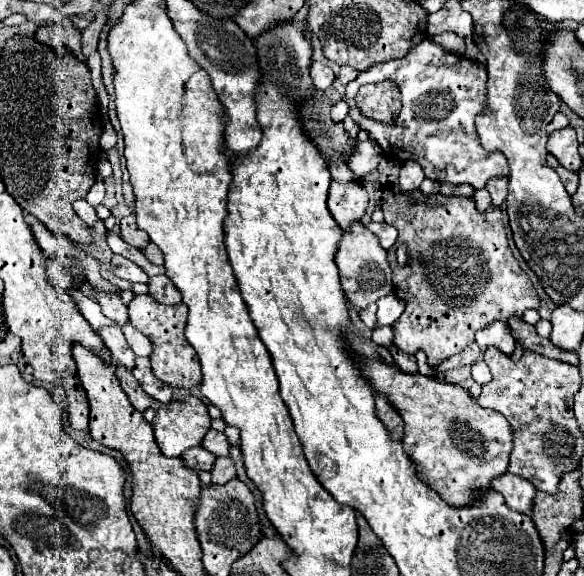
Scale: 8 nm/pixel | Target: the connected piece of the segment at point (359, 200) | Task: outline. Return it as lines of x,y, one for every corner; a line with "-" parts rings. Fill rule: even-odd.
332,180
328,190
328,210
342,230
346,230
350,222
360,220
366,212
366,206
368,194
356,180
350,180
348,184

